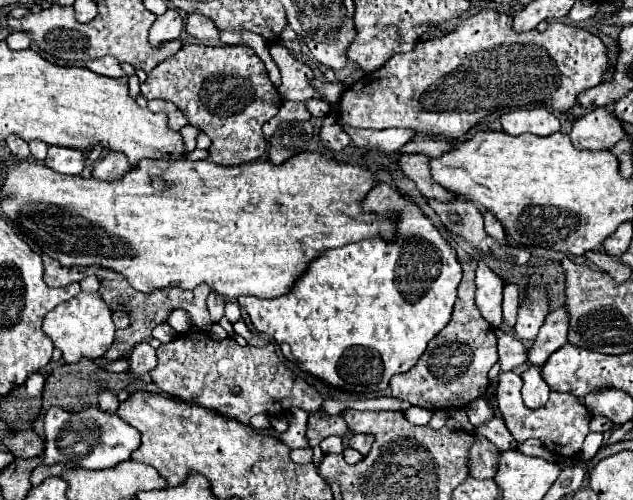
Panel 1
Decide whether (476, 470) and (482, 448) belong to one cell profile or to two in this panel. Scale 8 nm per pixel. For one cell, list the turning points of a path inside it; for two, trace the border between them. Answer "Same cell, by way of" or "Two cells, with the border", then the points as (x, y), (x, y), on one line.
Same cell, by way of (475, 451)

